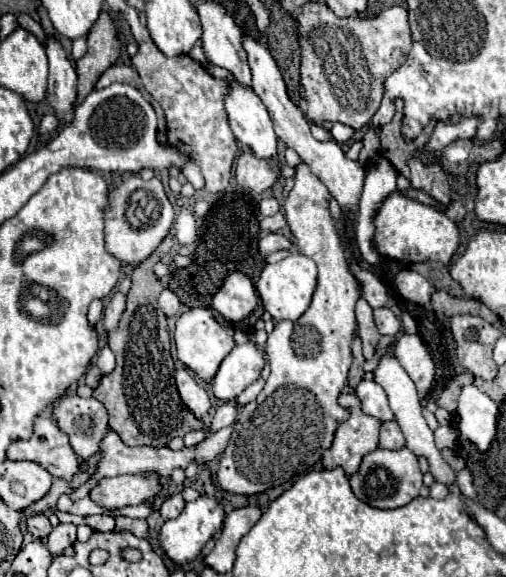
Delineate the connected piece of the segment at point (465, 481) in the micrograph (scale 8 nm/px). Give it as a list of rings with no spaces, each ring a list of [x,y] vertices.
[[[463,470],[463,472],[457,472],[457,484],[461,488],[461,492],[469,498],[477,498],[477,492],[473,488],[473,480],[471,480],[471,474],[469,470]]]

